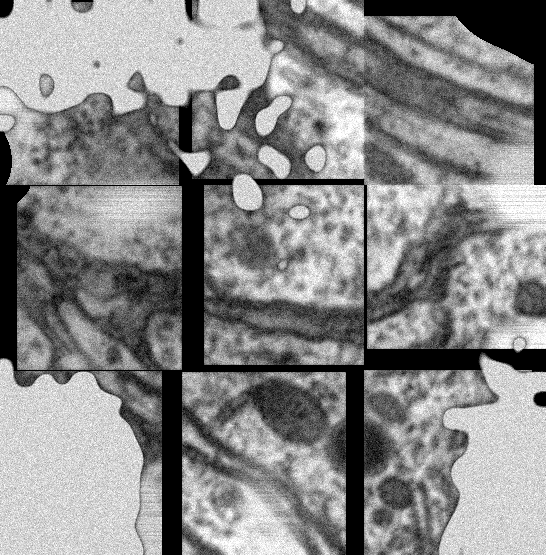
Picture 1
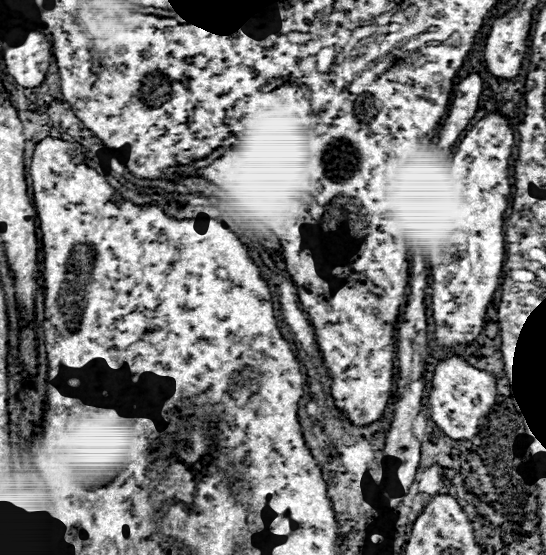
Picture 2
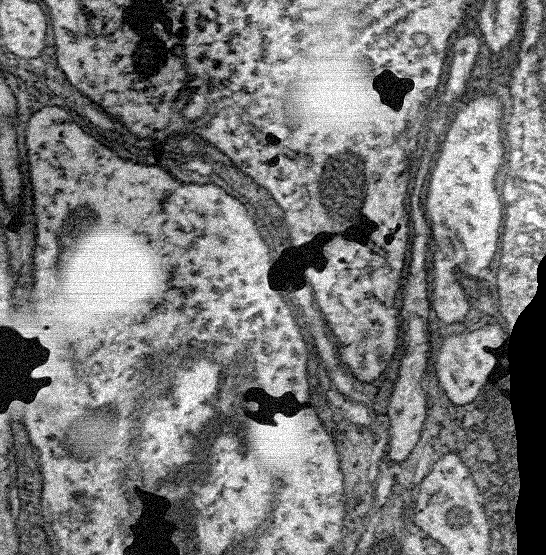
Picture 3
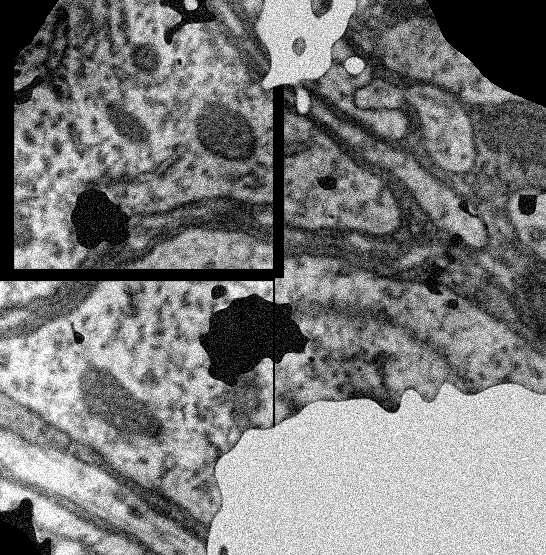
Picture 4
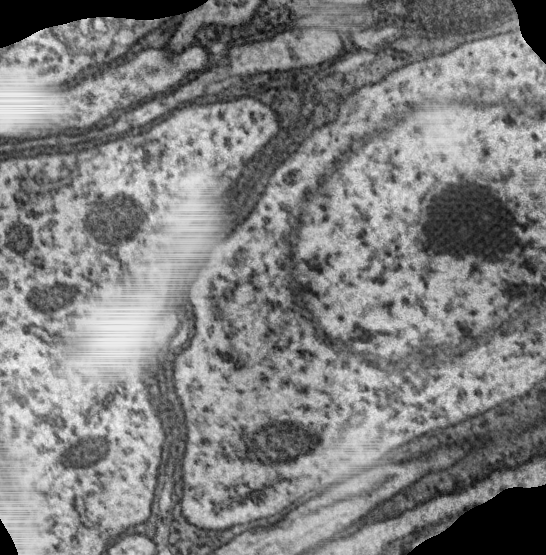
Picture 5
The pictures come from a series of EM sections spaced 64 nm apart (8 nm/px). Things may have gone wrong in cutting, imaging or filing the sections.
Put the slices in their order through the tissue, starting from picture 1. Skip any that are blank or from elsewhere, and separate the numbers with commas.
1, 2, 3, 4, 5

